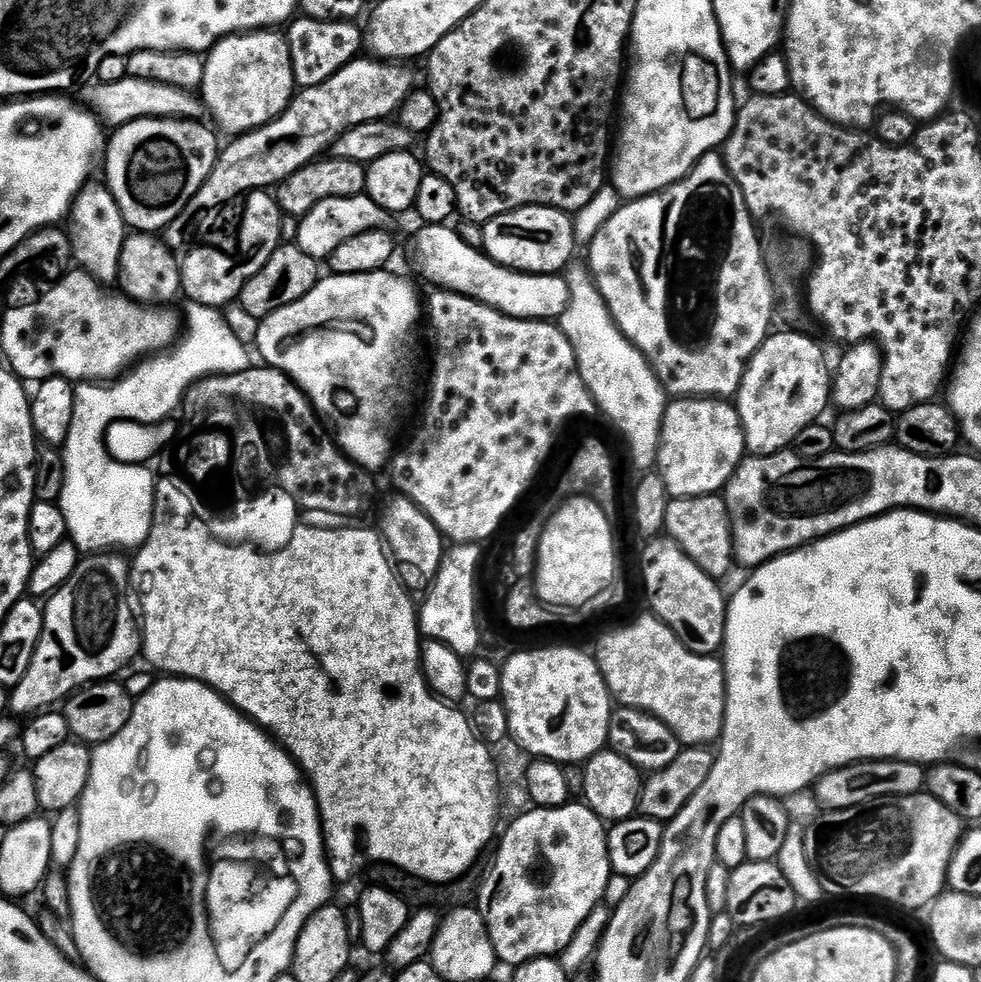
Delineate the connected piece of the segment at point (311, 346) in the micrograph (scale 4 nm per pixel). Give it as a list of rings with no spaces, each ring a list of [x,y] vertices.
[[[381,270],[378,272],[371,272],[370,274],[350,274],[349,276],[334,276],[331,274],[325,275],[323,278],[317,282],[314,287],[310,290],[310,294],[306,294],[302,298],[298,298],[298,302],[290,302],[290,306],[282,306],[282,310],[274,310],[274,314],[270,314],[264,320],[259,321],[258,327],[260,328],[256,332],[256,348],[255,351],[258,353],[260,351],[260,356],[265,365],[269,368],[277,368],[279,372],[283,372],[285,376],[288,376],[292,379],[292,382],[300,387],[301,390],[304,391],[304,395],[307,396],[308,400],[312,403],[313,408],[316,409],[317,413],[322,417],[323,423],[327,425],[330,429],[331,435],[334,437],[339,449],[344,453],[345,456],[348,457],[349,460],[352,460],[356,464],[359,464],[361,468],[365,470],[377,470],[376,468],[380,468],[389,463],[390,457],[393,455],[394,447],[392,448],[392,431],[396,428],[396,415],[400,412],[400,403],[404,400],[404,387],[408,384],[408,379],[411,378],[412,372],[408,369],[408,339],[412,336],[412,331],[416,328],[416,323],[420,320],[420,312],[422,316],[422,296],[420,300],[420,296],[416,293],[416,288],[411,284],[410,281],[407,280],[404,276],[395,276],[392,273],[392,270]]]

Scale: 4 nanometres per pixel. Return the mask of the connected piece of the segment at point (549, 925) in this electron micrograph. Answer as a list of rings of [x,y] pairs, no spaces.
[[[569,802],[562,805],[561,808],[533,807],[531,811],[522,814],[508,829],[504,830],[499,840],[500,849],[496,852],[496,861],[493,862],[492,869],[489,870],[488,877],[484,880],[484,885],[478,888],[478,900],[480,896],[478,907],[486,922],[486,930],[490,934],[490,942],[496,951],[497,961],[501,965],[519,966],[543,956],[555,957],[563,952],[564,947],[570,942],[570,938],[574,938],[574,934],[578,934],[578,926],[582,926],[582,922],[586,922],[586,918],[590,918],[590,914],[595,908],[601,907],[606,882],[614,874],[608,853],[608,828],[605,821],[593,814],[587,804],[583,802]]]

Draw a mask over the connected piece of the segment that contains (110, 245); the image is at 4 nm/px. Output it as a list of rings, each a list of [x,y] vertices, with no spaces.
[[[85,183],[77,193],[70,209],[70,235],[72,238],[72,259],[83,271],[105,286],[117,283],[120,275],[120,259],[126,235],[126,225],[118,202],[108,189],[107,183]]]

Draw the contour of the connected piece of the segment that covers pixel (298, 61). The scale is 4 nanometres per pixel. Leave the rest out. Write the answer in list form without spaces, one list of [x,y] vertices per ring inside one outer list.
[[[296,18],[287,25],[286,35],[290,46],[290,58],[294,78],[300,88],[313,88],[326,78],[338,74],[351,60],[362,52],[362,28],[351,20],[310,20]]]

